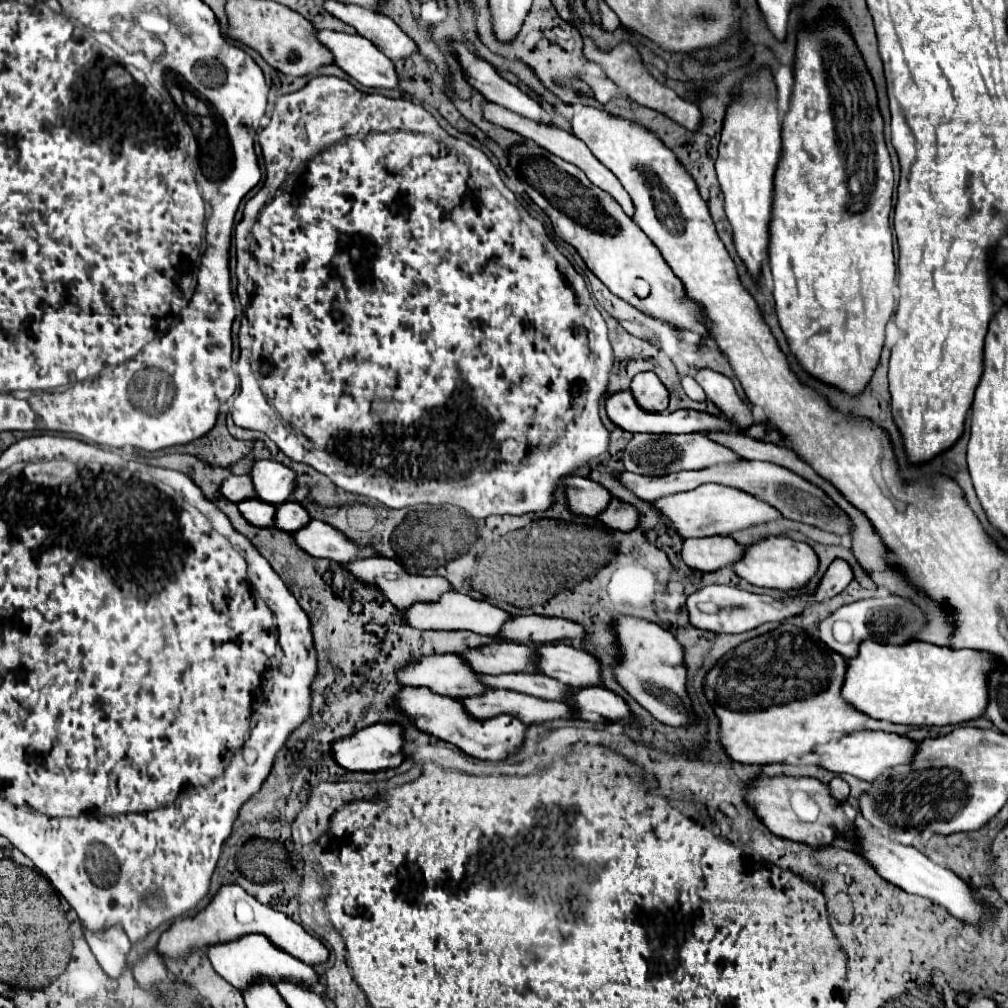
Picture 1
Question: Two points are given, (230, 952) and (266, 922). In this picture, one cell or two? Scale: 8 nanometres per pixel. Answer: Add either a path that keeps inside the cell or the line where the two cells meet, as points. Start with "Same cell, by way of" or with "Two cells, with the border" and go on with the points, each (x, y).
Two cells, with the border (206, 952), (208, 947), (233, 941), (244, 937), (244, 935), (259, 933), (268, 936), (268, 939), (277, 948), (288, 952), (292, 957), (314, 968)

